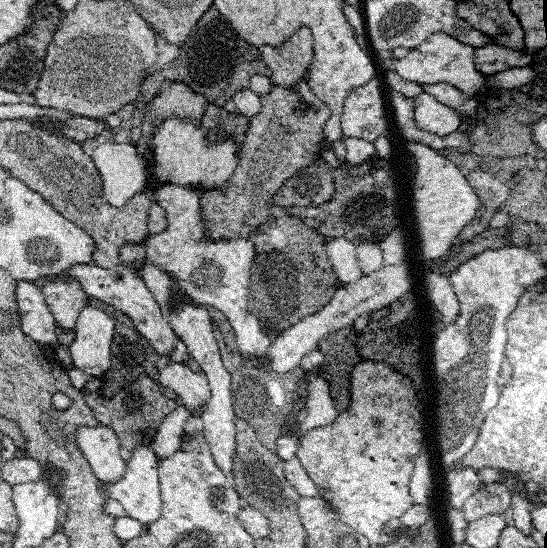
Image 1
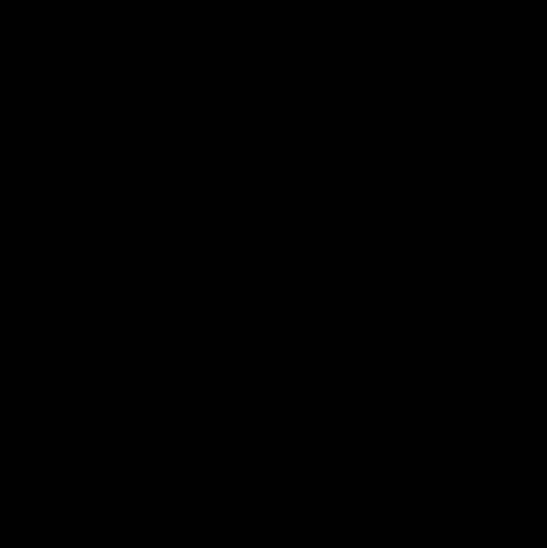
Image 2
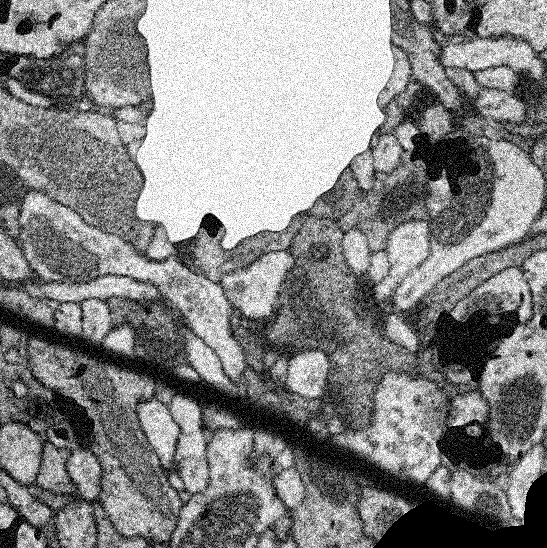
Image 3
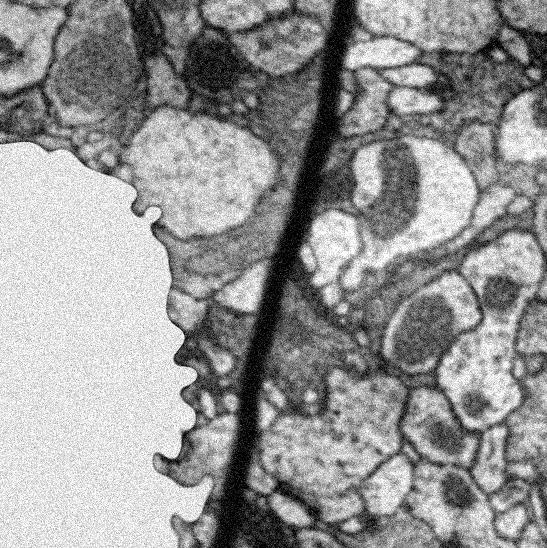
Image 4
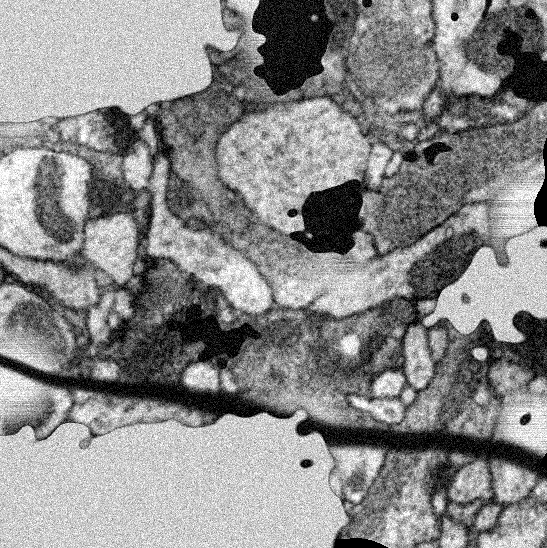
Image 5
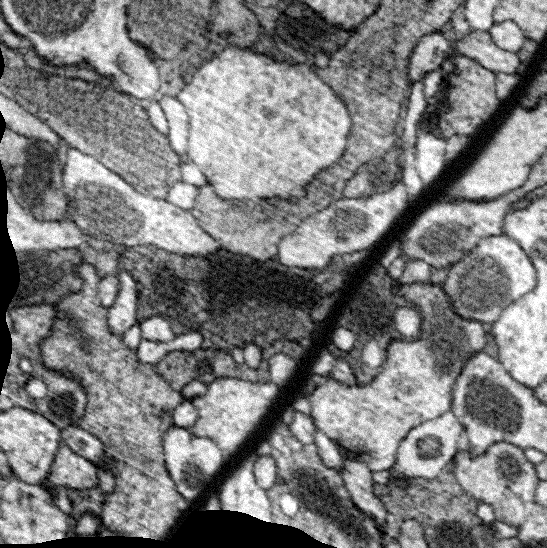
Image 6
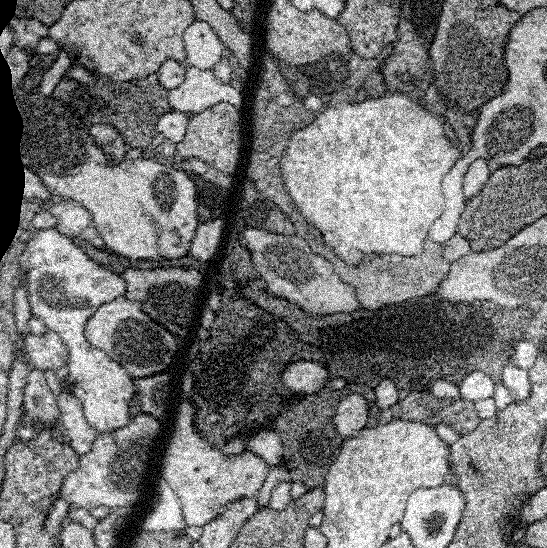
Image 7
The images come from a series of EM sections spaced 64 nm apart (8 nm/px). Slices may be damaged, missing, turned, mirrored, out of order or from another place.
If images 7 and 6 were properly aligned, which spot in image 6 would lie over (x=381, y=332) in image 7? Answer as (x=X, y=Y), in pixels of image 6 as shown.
(x=256, y=285)

